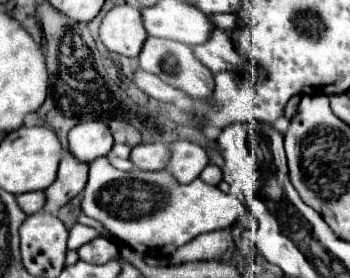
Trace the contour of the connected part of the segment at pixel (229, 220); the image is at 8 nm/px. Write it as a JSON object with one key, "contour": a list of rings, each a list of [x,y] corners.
{"contour":[[[98,157],[98,159],[94,159],[94,163],[90,163],[90,177],[82,191],[82,211],[88,217],[94,217],[100,223],[104,223],[114,233],[114,237],[118,237],[132,249],[136,249],[144,256],[156,258],[168,257],[178,247],[190,243],[194,237],[198,237],[202,233],[230,227],[232,223],[238,221],[236,205],[238,205],[238,201],[232,195],[222,193],[214,185],[202,183],[202,179],[194,179],[192,183],[180,185],[180,183],[174,183],[174,177],[168,171],[124,173],[124,171],[118,171],[116,167],[112,167],[108,157]]]}

